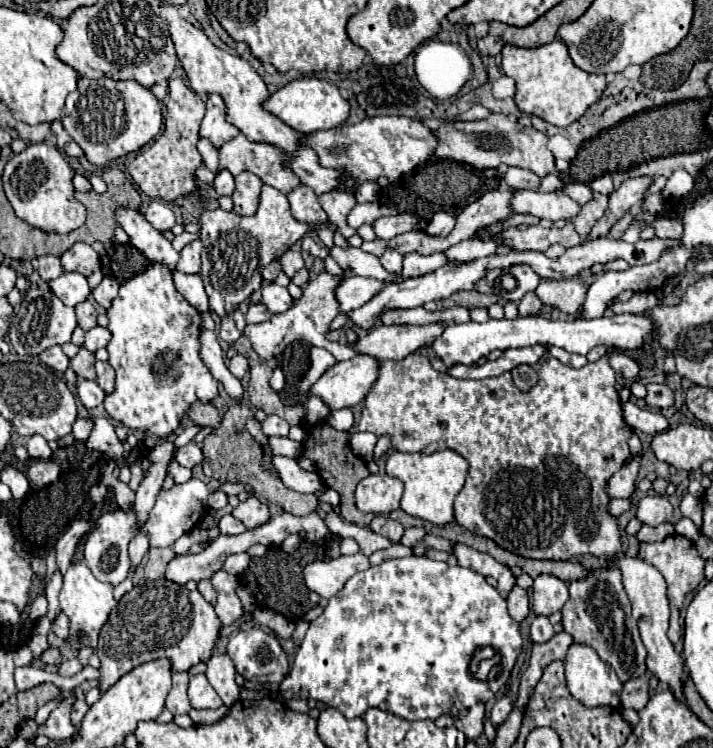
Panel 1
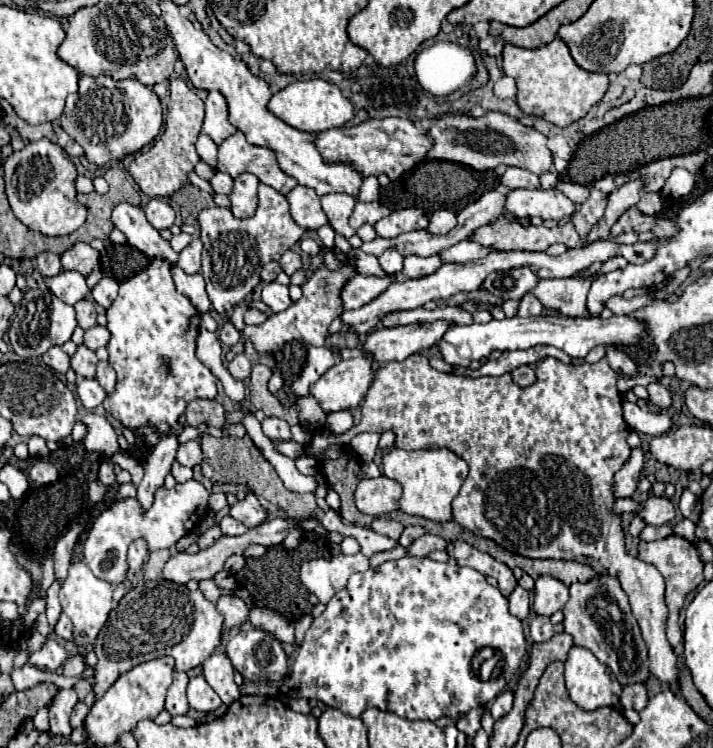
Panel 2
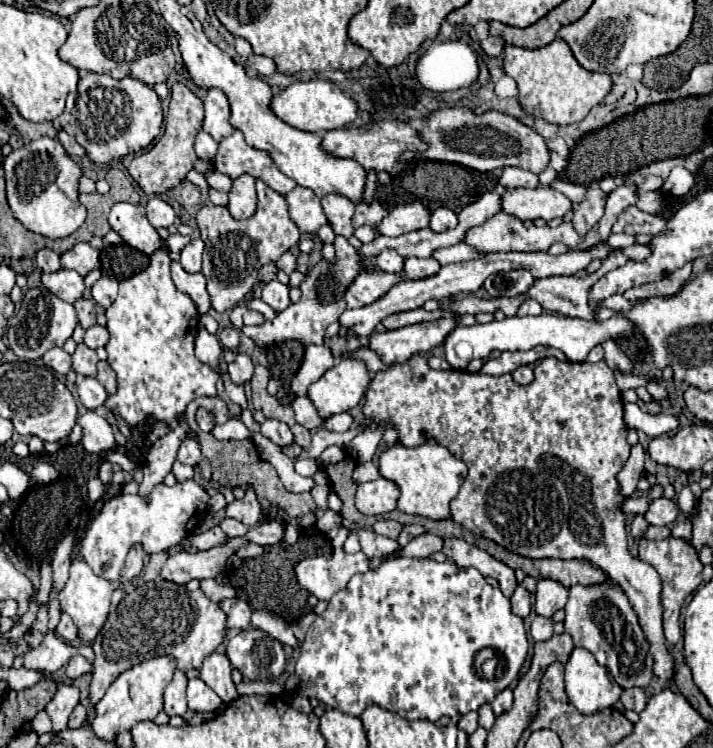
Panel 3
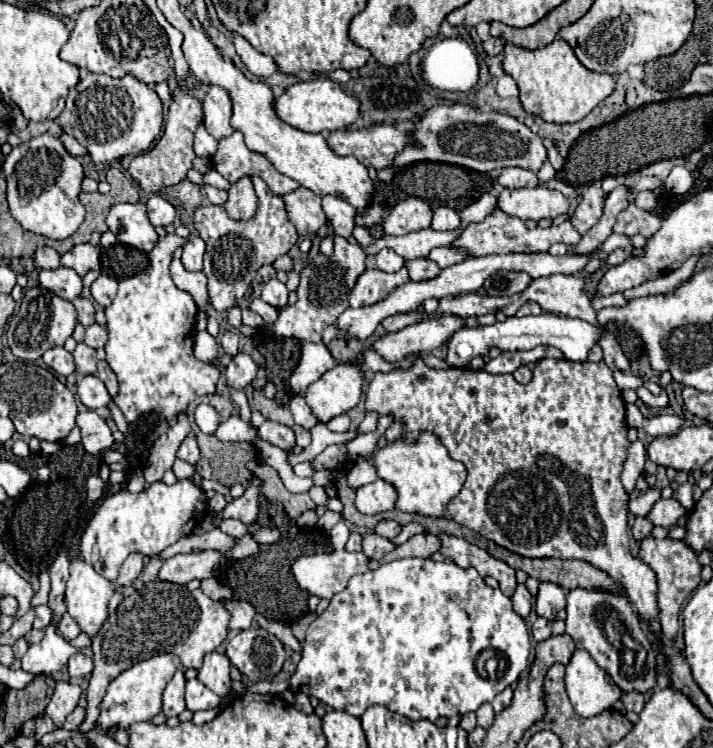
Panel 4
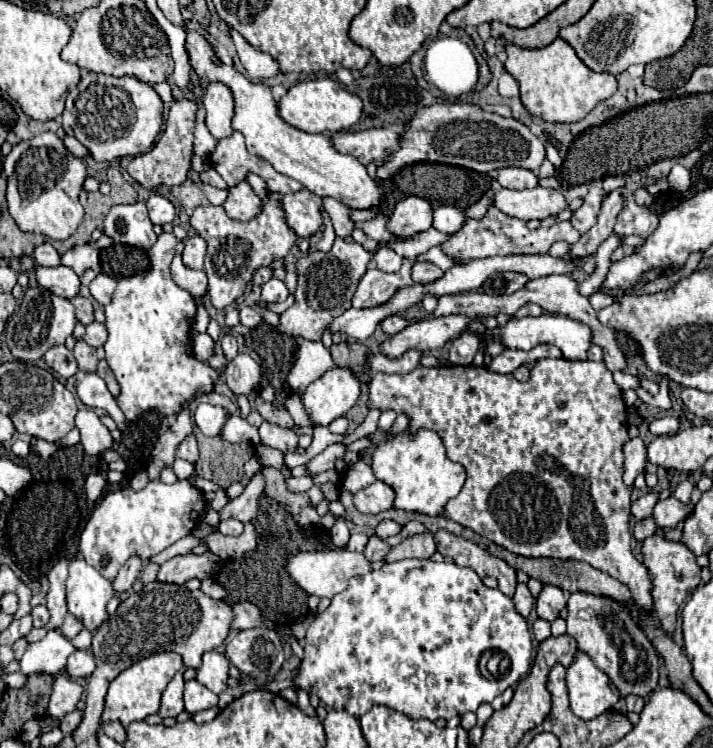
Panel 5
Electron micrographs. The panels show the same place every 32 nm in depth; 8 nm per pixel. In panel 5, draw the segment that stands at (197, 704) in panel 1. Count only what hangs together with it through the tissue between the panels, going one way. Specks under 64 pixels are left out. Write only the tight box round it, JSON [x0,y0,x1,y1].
[184,680,218,716]

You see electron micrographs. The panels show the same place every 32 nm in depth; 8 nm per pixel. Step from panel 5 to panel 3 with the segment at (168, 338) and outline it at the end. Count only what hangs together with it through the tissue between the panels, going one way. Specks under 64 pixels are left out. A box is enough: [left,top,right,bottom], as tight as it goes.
[106,234,220,426]

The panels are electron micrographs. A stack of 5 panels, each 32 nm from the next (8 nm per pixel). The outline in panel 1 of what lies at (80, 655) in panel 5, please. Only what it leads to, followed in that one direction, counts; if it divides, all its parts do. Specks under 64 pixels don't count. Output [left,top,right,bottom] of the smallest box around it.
[60,658,84,676]

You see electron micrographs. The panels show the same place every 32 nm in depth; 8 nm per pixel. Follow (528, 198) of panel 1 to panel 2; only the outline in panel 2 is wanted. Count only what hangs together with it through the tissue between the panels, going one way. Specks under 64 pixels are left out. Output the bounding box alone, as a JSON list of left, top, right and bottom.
[506,188,574,220]

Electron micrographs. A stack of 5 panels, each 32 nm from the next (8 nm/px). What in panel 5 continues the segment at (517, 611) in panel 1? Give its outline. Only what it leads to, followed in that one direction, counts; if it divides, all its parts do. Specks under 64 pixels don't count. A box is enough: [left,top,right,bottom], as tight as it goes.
[512,584,534,618]

